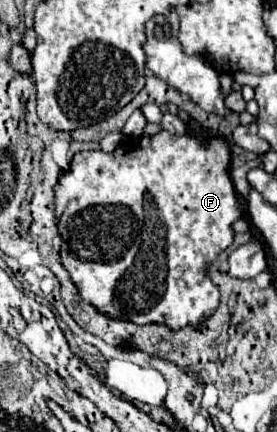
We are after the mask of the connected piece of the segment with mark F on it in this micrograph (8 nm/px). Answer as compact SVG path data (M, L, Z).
M162 130L156 136L128 140L122 146L118 146L112 154L106 154L102 150L84 150L84 152L74 154L74 158L70 162L70 168L60 174L58 184L54 186L54 216L56 216L58 234L62 238L60 262L68 270L72 282L76 284L78 296L86 304L94 306L100 314L104 314L108 318L114 318L114 320L134 322L138 326L164 324L164 326L168 326L170 330L176 332L184 326L200 326L206 318L210 318L214 314L214 310L218 308L220 292L212 284L212 280L208 278L206 268L210 266L210 262L216 260L216 256L220 252L224 252L232 244L232 238L234 238L232 222L240 218L238 200L236 200L236 194L234 194L232 180L228 176L228 162L230 162L230 150L228 150L226 140L214 138L214 140L210 140L208 146L202 146L192 136L174 136L166 130Z

